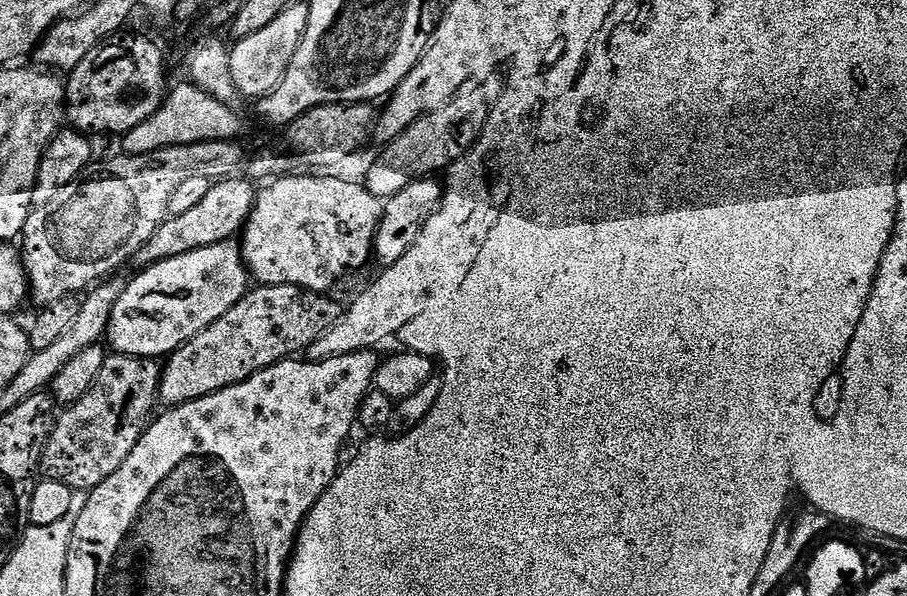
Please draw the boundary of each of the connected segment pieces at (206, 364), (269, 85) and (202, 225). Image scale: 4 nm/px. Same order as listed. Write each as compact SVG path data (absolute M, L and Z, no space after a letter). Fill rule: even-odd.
M266 284L253 287L232 307L226 315L215 320L208 328L194 334L186 343L181 344L175 352L163 361L159 373L158 396L165 400L165 405L175 406L209 396L211 392L220 392L231 384L245 380L256 372L287 360L293 354L300 354L303 348L319 341L328 330L328 325L340 317L341 305L327 300L324 294L308 294L305 289L289 284Z
M307 3L287 7L265 28L241 35L241 40L231 45L228 54L230 78L241 97L259 98L275 88L276 83L282 79L290 58L294 58L296 47L300 45L300 35L308 21L308 7Z
M225 178L213 183L212 188L197 204L189 206L185 212L164 220L148 236L148 241L140 248L140 256L145 265L157 264L166 258L178 258L178 254L193 252L211 244L222 244L229 241L232 235L243 227L243 224L256 207L257 189L248 178Z

